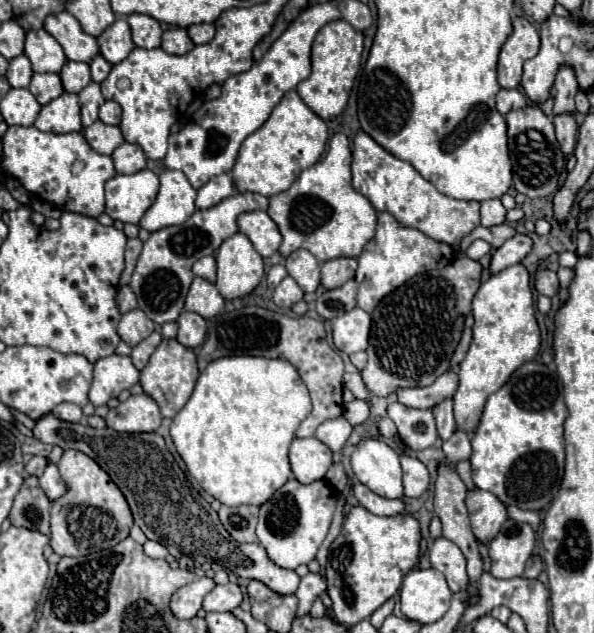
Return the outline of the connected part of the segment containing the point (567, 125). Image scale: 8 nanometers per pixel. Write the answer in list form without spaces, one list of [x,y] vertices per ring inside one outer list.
[[[561,114],[561,116],[553,118],[553,124],[555,124],[555,130],[557,130],[557,140],[559,140],[561,152],[565,156],[573,154],[575,142],[577,142],[577,124],[575,124],[575,118],[569,116],[569,114]]]

